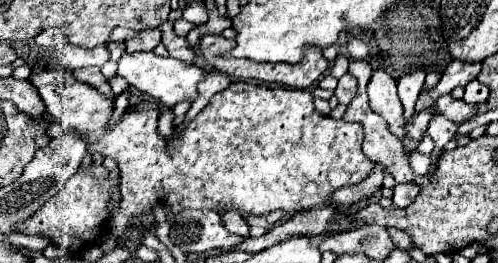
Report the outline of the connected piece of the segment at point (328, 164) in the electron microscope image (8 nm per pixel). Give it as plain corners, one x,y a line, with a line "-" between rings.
60,66
50,70
34,68
32,84
38,88
46,108
56,116
56,120
66,122
72,130
78,130
86,136
90,152
100,152
102,156
110,156
118,162
122,202
118,214
112,220
112,234
116,238
124,236
134,216
150,212
158,202
170,206
176,214
186,208
234,208
240,214
254,216
264,216
274,210
294,214
300,210
326,206
334,190
358,184
374,170
374,162
362,152
364,128
356,122
346,122
342,118
334,120
330,116
318,114
314,108
314,96
308,90
230,82
226,90
212,96
208,106
188,124
182,134
162,138
156,132
158,106
154,102
136,104
136,110
122,114
120,122
110,132
106,132
106,122
114,110
114,104
92,86
78,82
70,70

